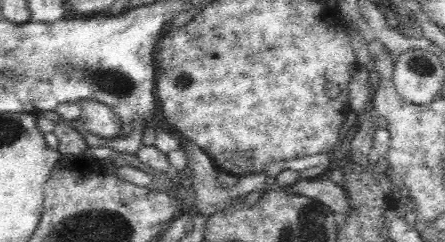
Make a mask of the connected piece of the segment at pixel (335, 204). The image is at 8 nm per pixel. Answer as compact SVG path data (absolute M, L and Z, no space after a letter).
M319 176L308 179L300 178L295 184L285 187L285 189L320 200L327 208L330 208L338 225L345 220L346 212L350 211L347 191L341 184L339 185L329 178Z

